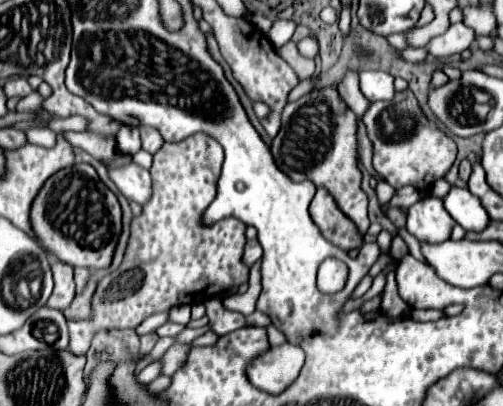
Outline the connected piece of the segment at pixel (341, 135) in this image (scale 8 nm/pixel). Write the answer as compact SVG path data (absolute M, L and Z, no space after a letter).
M338 84L324 86L290 102L282 110L282 126L272 140L270 152L276 166L292 180L312 180L326 186L340 210L358 226L360 234L368 232L368 196L360 188L362 172L358 168L358 116L338 94Z

